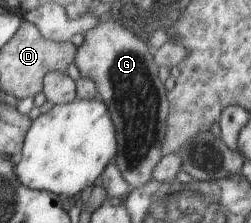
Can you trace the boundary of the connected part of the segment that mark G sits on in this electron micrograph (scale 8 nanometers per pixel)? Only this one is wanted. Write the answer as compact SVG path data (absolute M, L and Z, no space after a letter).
M109 16L101 18L102 22L84 34L84 44L77 48L75 58L80 77L92 80L97 87L98 98L106 104L116 130L116 165L122 178L131 188L141 188L153 182L152 170L162 160L162 144L166 136L166 118L169 103L165 84L159 78L159 68L153 60L153 50L139 35L132 32L129 25L120 24Z

